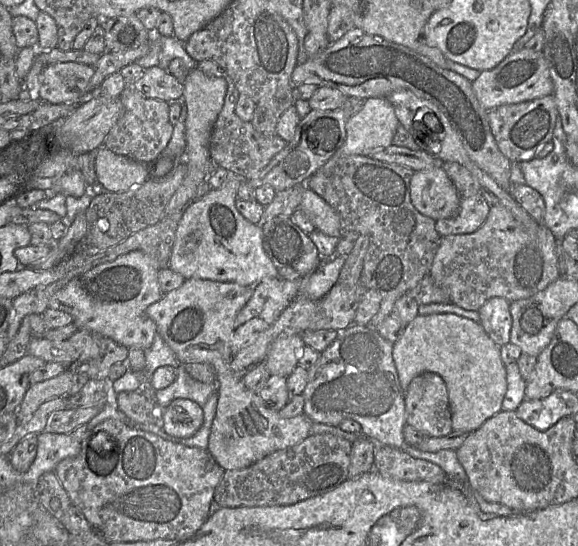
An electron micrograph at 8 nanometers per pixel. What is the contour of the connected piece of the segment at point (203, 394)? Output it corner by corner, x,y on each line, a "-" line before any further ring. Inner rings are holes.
180,366
174,382
165,389
156,391
153,402
161,409
167,407
175,399
188,399
203,407
215,392
216,384
199,382
186,372
184,366

